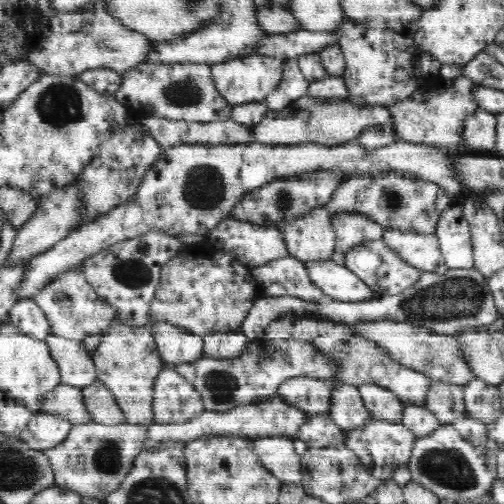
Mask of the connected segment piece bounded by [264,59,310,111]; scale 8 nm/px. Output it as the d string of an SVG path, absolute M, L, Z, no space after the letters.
M287 59L283 63L280 84L265 98L272 111L286 109L296 99L308 94L309 80L298 66L296 59Z

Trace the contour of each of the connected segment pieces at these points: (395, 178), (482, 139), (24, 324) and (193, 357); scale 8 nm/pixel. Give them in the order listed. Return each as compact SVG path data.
M392 170L348 176L325 206L331 216L359 213L380 224L384 229L436 235L440 216L454 202L436 183L420 179L414 173Z
M478 109L466 118L462 130L462 143L476 150L494 150L496 146L496 114Z
M32 298L16 302L10 309L9 317L12 323L24 331L24 334L31 337L46 340L48 336L53 334L44 311L34 303Z
M152 322L152 337L165 364L192 363L204 357L203 337L169 322Z

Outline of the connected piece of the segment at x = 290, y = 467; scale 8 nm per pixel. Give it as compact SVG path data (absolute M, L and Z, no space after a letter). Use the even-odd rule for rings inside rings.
M267 436L253 439L253 450L264 465L283 485L300 484L303 479L301 456L294 451L292 436Z

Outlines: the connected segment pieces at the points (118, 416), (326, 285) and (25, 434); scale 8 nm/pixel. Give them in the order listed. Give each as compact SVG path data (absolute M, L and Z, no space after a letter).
M97 380L81 389L85 409L94 422L107 425L126 423L124 411L116 402L114 393L104 383Z
M334 261L304 263L310 281L327 296L327 300L356 302L375 298L375 291L356 277L347 267Z
M36 412L20 433L19 439L28 443L30 448L43 451L64 442L72 426L69 420L58 414Z

